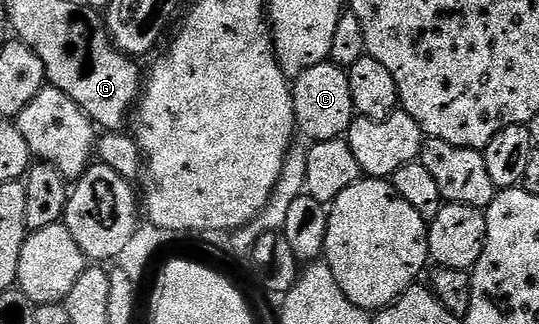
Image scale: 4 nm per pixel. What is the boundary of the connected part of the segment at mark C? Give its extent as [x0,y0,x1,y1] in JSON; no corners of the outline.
[292,60,356,143]

